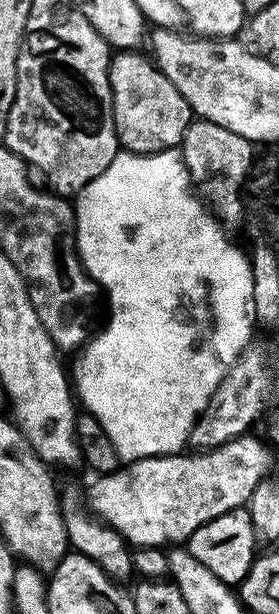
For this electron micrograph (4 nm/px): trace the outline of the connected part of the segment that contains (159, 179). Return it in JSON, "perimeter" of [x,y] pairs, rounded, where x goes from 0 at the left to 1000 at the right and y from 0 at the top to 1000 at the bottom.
{"perimeter":[[[434,248],[301,306],[283,331],[269,336],[265,378],[272,384],[272,414],[301,433],[301,443],[333,451],[387,476],[387,497],[401,511],[387,516],[387,531],[297,564],[287,583],[272,588],[265,607],[265,640],[283,658],[301,660],[319,674],[344,681],[358,695],[380,702],[394,721],[419,725],[441,739],[441,749],[498,751],[505,744],[581,744],[609,738],[642,738],[674,725],[674,710],[703,692],[735,663],[753,656],[767,637],[803,622],[806,609],[828,606],[864,578],[892,567],[889,554],[910,537],[903,508],[903,427],[846,399],[817,394],[799,371],[771,352],[738,339],[735,329],[681,306],[674,283],[659,280],[656,261],[616,257],[616,252],[548,252],[505,256]]]}

